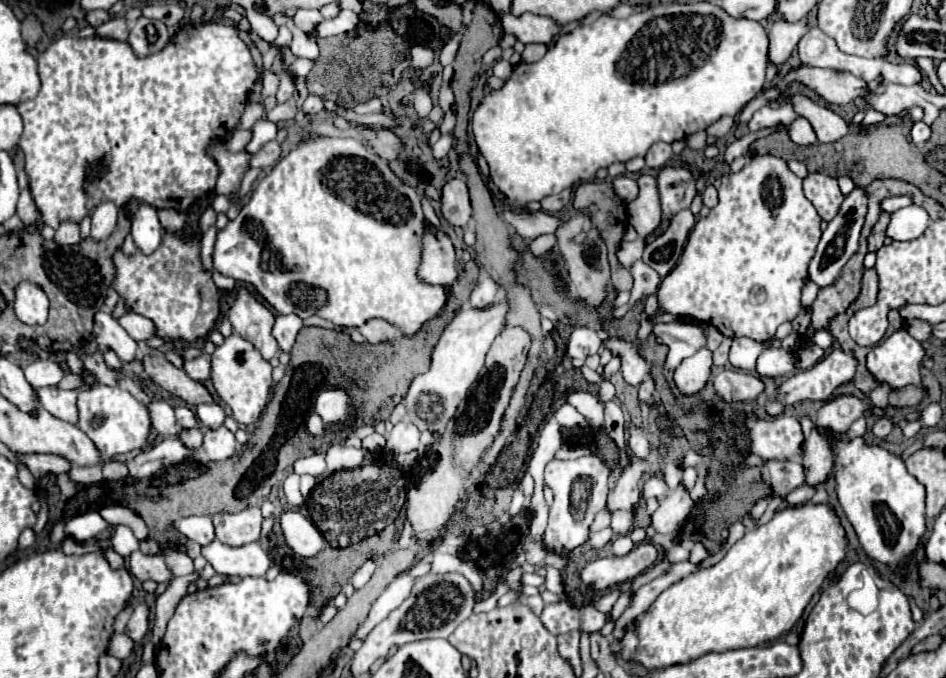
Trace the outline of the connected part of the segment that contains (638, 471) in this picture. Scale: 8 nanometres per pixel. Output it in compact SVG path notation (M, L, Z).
M630 454L630 464L624 470L624 474L620 476L614 492L608 498L608 508L610 512L614 510L634 510L634 506L640 500L640 490L638 490L638 480L642 478L642 474L650 468L650 460L646 458L638 458L634 454Z

